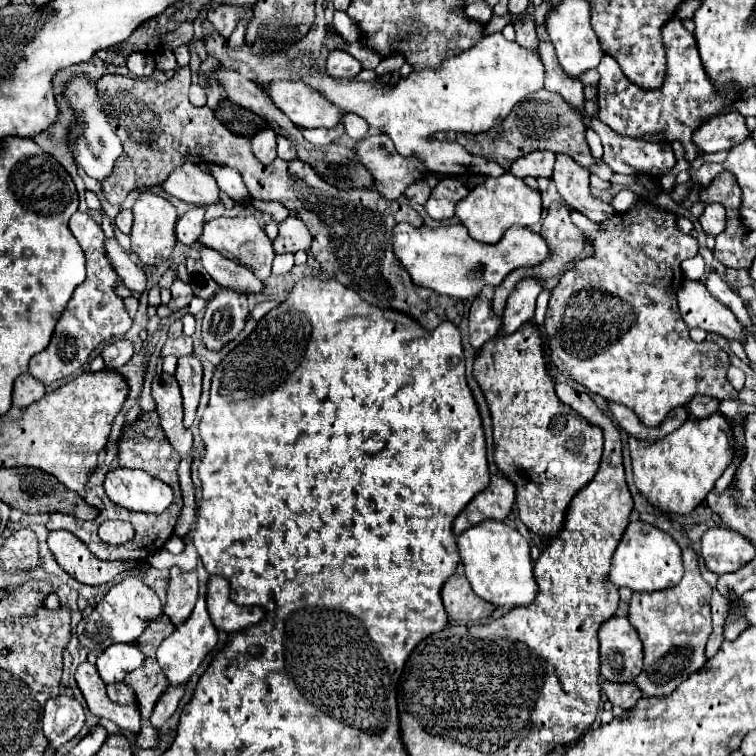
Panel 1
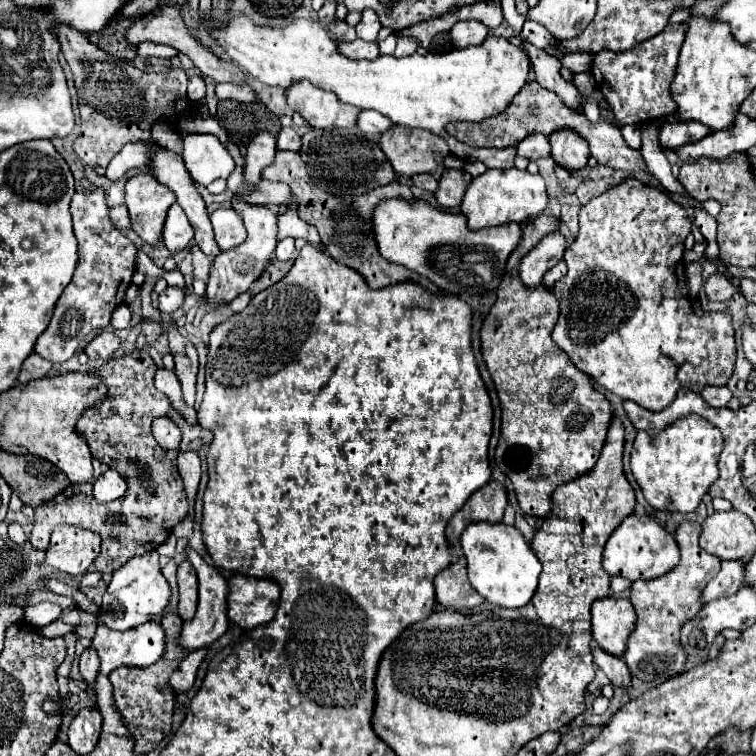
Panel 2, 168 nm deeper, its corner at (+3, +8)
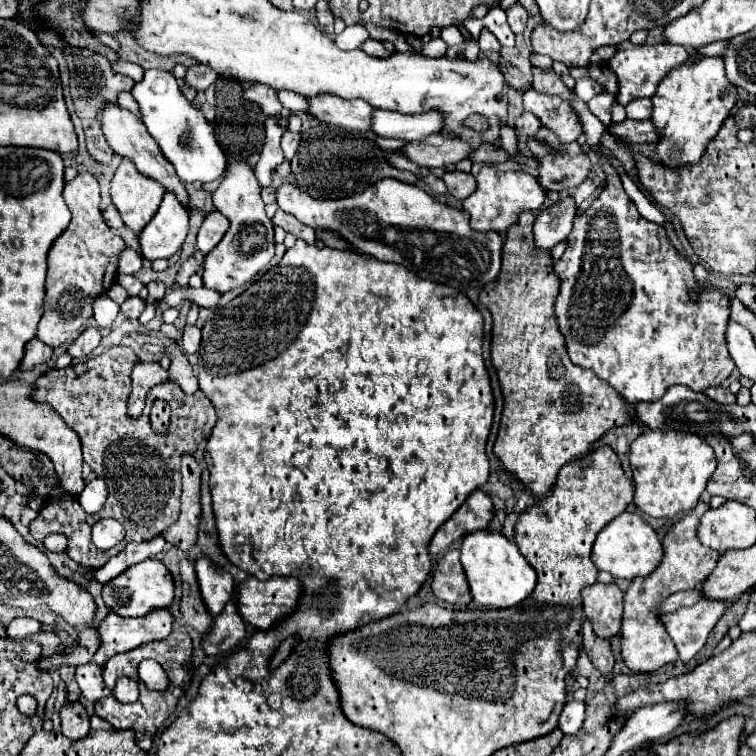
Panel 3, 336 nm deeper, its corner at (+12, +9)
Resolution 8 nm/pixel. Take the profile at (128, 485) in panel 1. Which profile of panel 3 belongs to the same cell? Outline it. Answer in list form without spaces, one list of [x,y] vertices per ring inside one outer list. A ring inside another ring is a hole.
[[[94,478],[94,480],[90,480],[90,482],[86,484],[86,488],[82,490],[82,494],[78,496],[78,502],[80,502],[80,506],[82,506],[88,514],[94,514],[94,512],[98,512],[98,510],[104,506],[106,496],[108,496],[108,488],[106,488],[104,480]]]

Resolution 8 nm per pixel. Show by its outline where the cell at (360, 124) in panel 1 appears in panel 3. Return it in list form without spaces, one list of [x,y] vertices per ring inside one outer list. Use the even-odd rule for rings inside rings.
[[[376,110],[372,120],[372,132],[382,138],[422,140],[430,134],[438,134],[444,128],[444,118],[438,110],[422,114],[400,114],[388,110]]]

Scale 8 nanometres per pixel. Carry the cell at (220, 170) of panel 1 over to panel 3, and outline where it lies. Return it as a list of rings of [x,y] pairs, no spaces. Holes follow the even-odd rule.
[[[146,70],[142,80],[132,86],[130,94],[138,102],[142,122],[150,136],[156,140],[162,156],[176,168],[182,182],[212,182],[224,174],[226,158],[216,142],[212,126],[204,118],[202,110],[194,108],[192,102],[186,100],[170,72]]]

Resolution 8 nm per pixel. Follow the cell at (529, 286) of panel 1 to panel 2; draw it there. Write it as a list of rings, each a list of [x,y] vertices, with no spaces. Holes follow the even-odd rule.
[[[557,231],[547,235],[535,249],[531,249],[521,265],[519,265],[519,279],[525,287],[537,287],[543,281],[543,275],[555,267],[565,253],[565,237]]]

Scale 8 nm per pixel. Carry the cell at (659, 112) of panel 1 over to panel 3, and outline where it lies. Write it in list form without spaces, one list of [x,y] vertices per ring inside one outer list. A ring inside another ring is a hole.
[[[624,42],[618,44],[618,52],[616,56],[608,62],[608,68],[618,76],[620,82],[620,94],[618,94],[618,102],[620,104],[628,104],[636,98],[650,98],[654,96],[660,80],[676,66],[684,64],[688,60],[688,50],[680,48],[680,46],[670,46],[670,44],[656,44],[656,46],[636,46],[632,42]]]

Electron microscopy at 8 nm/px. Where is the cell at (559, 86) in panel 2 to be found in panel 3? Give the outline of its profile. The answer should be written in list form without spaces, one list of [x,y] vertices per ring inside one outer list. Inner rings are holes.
[[[534,68],[534,70],[532,70],[532,88],[538,90],[538,92],[544,92],[544,94],[558,94],[558,96],[564,96],[564,98],[572,100],[572,104],[574,104],[574,108],[576,108],[576,112],[580,114],[580,120],[582,120],[582,124],[584,124],[584,132],[586,132],[586,136],[588,136],[590,152],[596,154],[596,156],[602,160],[604,170],[608,172],[604,190],[600,192],[600,196],[592,202],[592,206],[590,206],[584,214],[578,214],[578,216],[576,216],[574,228],[572,228],[572,232],[570,232],[570,236],[568,236],[568,248],[566,248],[566,252],[562,254],[562,258],[556,260],[556,264],[554,264],[554,272],[556,272],[558,278],[562,280],[562,284],[560,284],[560,294],[558,294],[558,300],[556,300],[556,316],[558,316],[560,332],[562,332],[562,336],[566,338],[566,346],[568,346],[568,354],[570,354],[572,362],[578,364],[580,368],[592,370],[600,380],[606,380],[606,382],[608,382],[626,402],[630,402],[630,404],[660,400],[660,398],[664,396],[664,392],[666,392],[670,386],[674,386],[674,384],[688,386],[688,388],[692,388],[692,390],[696,390],[696,392],[704,392],[704,390],[710,388],[710,386],[720,386],[720,384],[730,376],[730,372],[736,368],[736,364],[734,364],[734,360],[730,358],[728,348],[726,348],[726,324],[728,324],[728,318],[730,318],[730,300],[728,300],[724,294],[720,294],[718,290],[702,290],[698,302],[692,302],[692,300],[688,298],[688,292],[694,290],[694,288],[698,286],[696,280],[694,280],[692,264],[690,264],[686,258],[682,258],[680,252],[668,242],[666,232],[664,232],[662,226],[658,226],[658,224],[654,224],[654,222],[648,222],[646,218],[640,216],[640,212],[636,210],[634,202],[632,202],[632,200],[628,198],[628,194],[624,192],[618,172],[612,168],[612,164],[606,160],[606,156],[596,148],[596,146],[600,144],[600,136],[602,136],[602,132],[606,130],[606,126],[588,110],[586,102],[578,100],[578,98],[564,86],[564,82],[560,80],[560,76],[558,76],[556,72],[552,72],[552,70]]]

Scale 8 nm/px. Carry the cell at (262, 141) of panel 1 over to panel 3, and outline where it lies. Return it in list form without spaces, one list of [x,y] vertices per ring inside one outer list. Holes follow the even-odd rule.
[[[232,162],[226,170],[224,180],[212,194],[214,206],[222,212],[230,228],[224,238],[206,254],[204,260],[204,286],[216,292],[228,292],[232,288],[244,286],[252,280],[274,256],[274,226],[264,212],[264,202],[260,198],[260,184],[254,176],[254,170],[246,162]]]

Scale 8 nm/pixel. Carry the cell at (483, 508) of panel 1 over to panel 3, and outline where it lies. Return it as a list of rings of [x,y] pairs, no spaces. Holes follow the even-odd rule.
[[[482,490],[472,492],[472,496],[468,496],[468,500],[436,530],[436,534],[430,542],[430,548],[428,548],[430,556],[436,558],[454,540],[460,540],[462,536],[466,536],[470,532],[488,528],[492,516],[494,516],[494,508],[492,508],[490,496]]]

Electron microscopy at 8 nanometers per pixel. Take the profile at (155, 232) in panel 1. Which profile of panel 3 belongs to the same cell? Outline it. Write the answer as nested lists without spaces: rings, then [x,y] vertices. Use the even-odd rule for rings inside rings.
[[[122,158],[110,184],[110,196],[122,222],[136,234],[140,234],[140,228],[152,220],[164,192],[166,190],[156,180],[138,172],[134,162],[128,158]]]

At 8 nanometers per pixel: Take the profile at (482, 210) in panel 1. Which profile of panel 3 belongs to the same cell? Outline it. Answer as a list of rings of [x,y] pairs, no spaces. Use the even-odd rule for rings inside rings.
[[[484,166],[476,176],[478,188],[470,194],[462,204],[464,210],[470,214],[470,224],[474,230],[480,232],[506,232],[512,224],[516,224],[518,216],[526,210],[540,210],[546,198],[546,190],[538,184],[538,180],[528,172],[500,172],[496,168]]]

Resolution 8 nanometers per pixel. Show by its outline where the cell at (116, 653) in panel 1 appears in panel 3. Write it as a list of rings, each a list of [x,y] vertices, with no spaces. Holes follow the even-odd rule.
[[[168,608],[154,610],[140,618],[122,618],[116,612],[110,612],[106,620],[98,624],[102,636],[102,646],[94,656],[94,662],[104,666],[110,656],[138,648],[140,644],[164,640],[172,632],[174,616]]]

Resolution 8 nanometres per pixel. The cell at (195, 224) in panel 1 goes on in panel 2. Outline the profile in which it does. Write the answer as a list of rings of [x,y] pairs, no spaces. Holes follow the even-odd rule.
[[[173,203],[169,207],[167,221],[163,227],[163,243],[171,253],[179,253],[185,247],[189,247],[191,241],[193,241],[193,227],[187,221],[185,211],[177,203]]]

